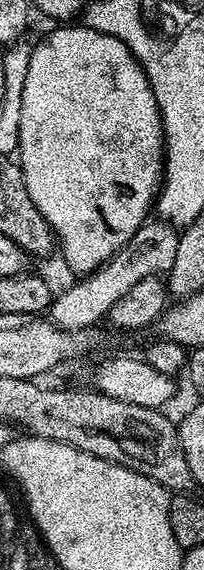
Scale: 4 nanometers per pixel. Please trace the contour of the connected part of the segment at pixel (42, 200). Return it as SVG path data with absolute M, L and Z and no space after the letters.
M76 25L54 26L38 45L35 43L30 49L28 74L24 81L24 90L20 94L20 138L16 160L22 170L28 198L32 198L36 210L54 233L57 251L59 253L62 251L67 266L72 271L78 272L74 274L91 274L114 257L151 215L164 175L164 137L162 116L158 112L158 103L152 94L152 86L148 82L142 64L132 54L130 47L115 36L97 32L94 28Z

